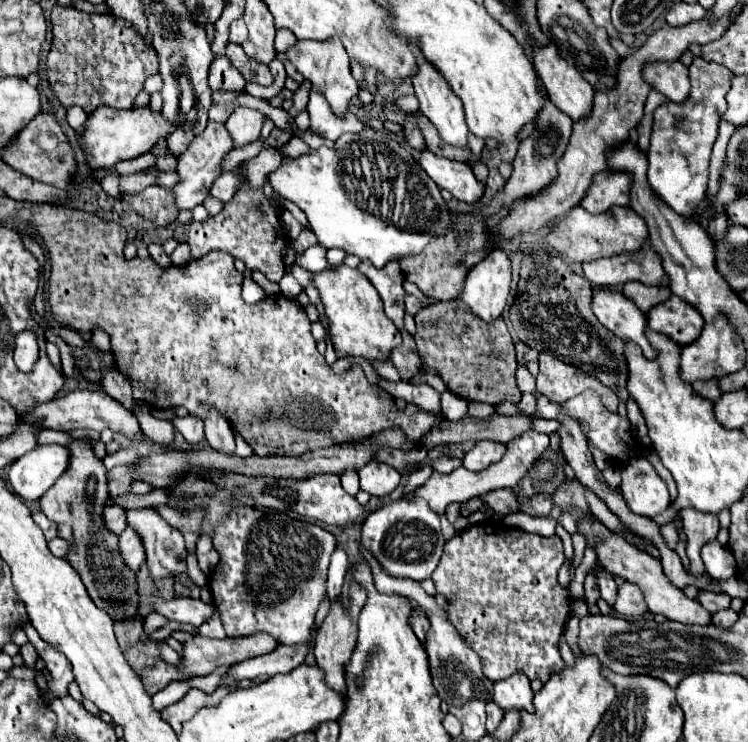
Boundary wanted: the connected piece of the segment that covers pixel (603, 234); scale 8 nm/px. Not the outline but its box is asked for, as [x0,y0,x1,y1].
[543,206,649,264]

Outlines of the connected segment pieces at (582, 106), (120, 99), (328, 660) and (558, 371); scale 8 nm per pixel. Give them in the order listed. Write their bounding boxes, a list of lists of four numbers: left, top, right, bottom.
[[533,42,595,122],[47,4,159,114],[315,586,367,698],[537,352,619,412]]

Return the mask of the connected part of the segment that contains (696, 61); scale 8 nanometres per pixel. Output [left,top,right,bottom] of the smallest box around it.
[647,56,731,216]

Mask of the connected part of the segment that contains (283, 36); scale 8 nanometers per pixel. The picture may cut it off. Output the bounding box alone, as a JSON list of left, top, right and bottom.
[275,30,297,52]

